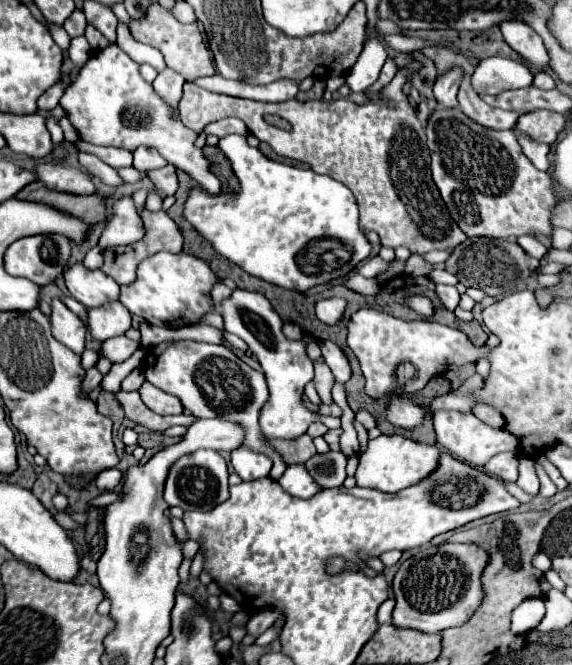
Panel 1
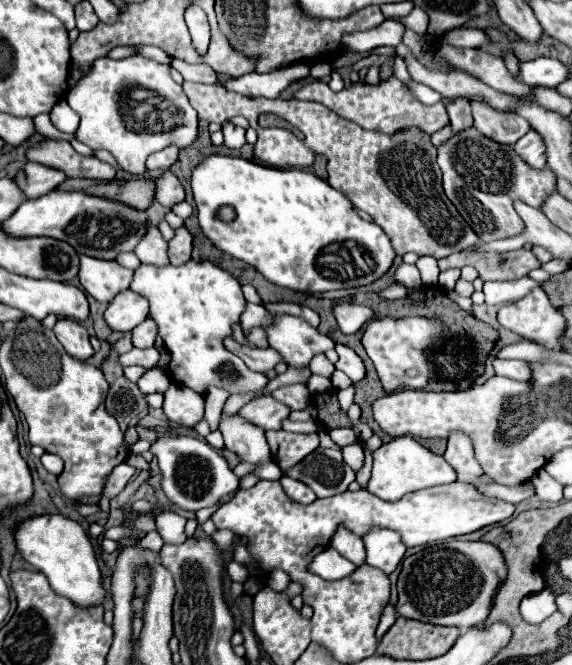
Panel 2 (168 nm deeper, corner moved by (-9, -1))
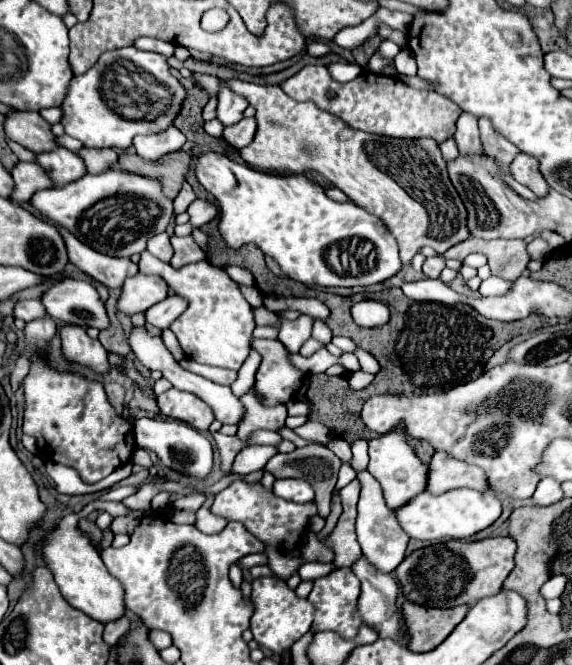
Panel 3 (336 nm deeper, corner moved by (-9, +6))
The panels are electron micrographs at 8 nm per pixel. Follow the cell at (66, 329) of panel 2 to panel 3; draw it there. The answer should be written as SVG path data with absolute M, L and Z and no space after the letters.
M64 325L60 329L62 337L62 351L66 359L74 363L82 363L86 367L92 367L98 373L106 373L108 363L108 351L102 347L98 339L88 337L88 333L78 325Z

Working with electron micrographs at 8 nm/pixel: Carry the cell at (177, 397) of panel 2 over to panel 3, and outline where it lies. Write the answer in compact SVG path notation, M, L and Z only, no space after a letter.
M172 387L166 393L158 395L156 399L158 399L160 413L164 413L172 419L182 419L196 429L206 431L208 425L214 421L214 413L208 409L208 405L192 393Z

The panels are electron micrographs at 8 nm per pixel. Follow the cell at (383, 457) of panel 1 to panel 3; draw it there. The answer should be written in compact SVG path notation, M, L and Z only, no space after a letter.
M402 427L380 435L376 439L372 439L370 443L370 463L368 463L368 471L374 475L374 479L382 485L382 493L386 499L386 505L390 509L398 509L402 507L406 501L410 501L412 497L418 495L418 491L424 491L428 485L428 473L430 473L430 465L420 461L420 457L416 455L416 451L408 445L408 435Z

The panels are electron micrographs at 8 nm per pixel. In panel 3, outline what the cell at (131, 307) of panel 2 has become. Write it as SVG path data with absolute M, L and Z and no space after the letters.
M138 273L124 281L122 293L116 301L116 309L118 313L132 317L134 313L142 313L154 303L166 299L166 295L168 295L166 283L160 277Z

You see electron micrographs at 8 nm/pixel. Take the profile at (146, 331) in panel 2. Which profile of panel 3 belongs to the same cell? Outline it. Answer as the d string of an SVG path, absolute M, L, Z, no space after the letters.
M168 295L166 299L162 299L160 303L152 305L146 311L146 323L158 327L160 331L168 329L170 323L186 309L186 301L182 301L182 297L178 295Z

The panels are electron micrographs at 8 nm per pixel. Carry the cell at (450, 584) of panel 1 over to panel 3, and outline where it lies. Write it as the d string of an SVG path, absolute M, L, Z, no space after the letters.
M490 537L482 541L452 539L440 545L418 549L404 557L394 575L410 603L434 609L476 605L484 597L500 593L504 579L514 567L516 541L512 537Z

